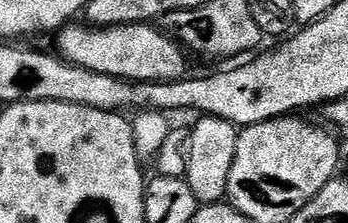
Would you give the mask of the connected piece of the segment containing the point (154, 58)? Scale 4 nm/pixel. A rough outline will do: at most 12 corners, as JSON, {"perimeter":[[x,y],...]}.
{"perimeter":[[69,23],[58,55],[137,82],[188,75],[183,45],[150,23]]}

